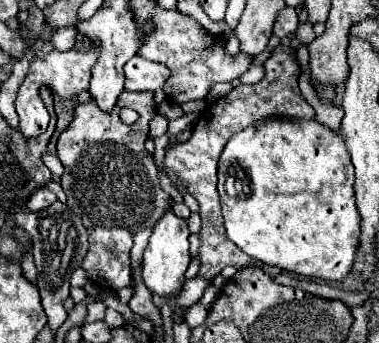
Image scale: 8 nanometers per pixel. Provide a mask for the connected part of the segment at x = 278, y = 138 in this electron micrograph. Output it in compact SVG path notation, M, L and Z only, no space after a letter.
M270 118L234 134L218 160L218 192L228 238L252 260L328 282L350 274L360 246L360 214L354 194L354 166L340 132L316 120Z

